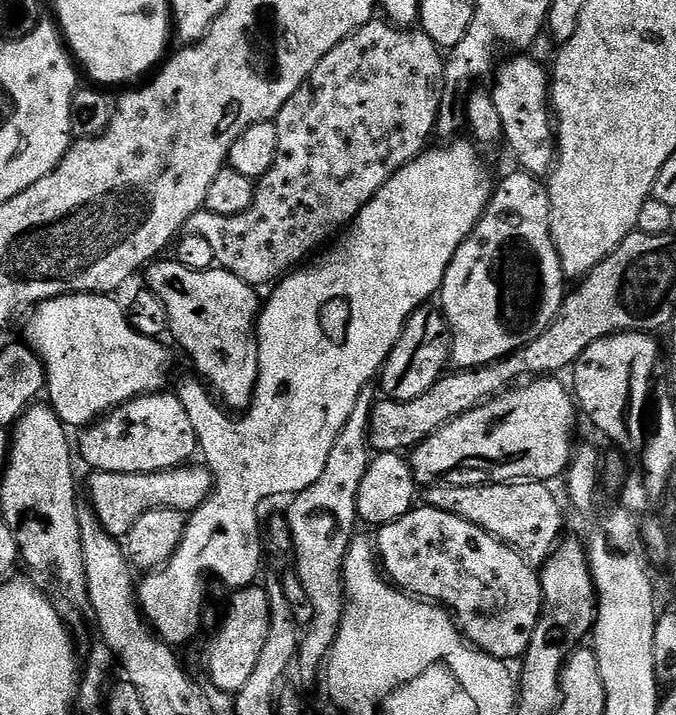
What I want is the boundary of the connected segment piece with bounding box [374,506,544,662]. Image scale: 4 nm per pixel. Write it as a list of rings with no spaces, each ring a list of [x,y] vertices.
[[[427,506],[413,507],[402,518],[379,525],[377,532],[380,533],[374,536],[374,548],[383,575],[400,591],[439,602],[452,613],[461,636],[487,656],[505,662],[519,661],[523,657],[540,617],[540,603],[544,595],[540,589],[537,569],[516,549],[503,544],[497,536],[474,526],[474,522],[466,522],[454,514],[446,514]]]

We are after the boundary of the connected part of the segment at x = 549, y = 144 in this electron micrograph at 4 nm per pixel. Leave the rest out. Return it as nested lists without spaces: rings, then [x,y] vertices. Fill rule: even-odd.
[[[516,54],[505,59],[494,73],[496,85],[491,85],[494,110],[502,118],[503,143],[508,144],[519,167],[532,176],[547,177],[556,162],[556,130],[552,114],[550,72],[528,54]]]

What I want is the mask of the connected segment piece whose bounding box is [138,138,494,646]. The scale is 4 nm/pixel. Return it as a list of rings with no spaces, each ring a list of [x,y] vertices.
[[[456,138],[451,142],[441,143],[439,146],[441,148],[429,147],[421,152],[415,160],[397,170],[380,187],[378,194],[374,194],[374,198],[370,198],[370,202],[366,206],[362,206],[362,210],[357,214],[355,220],[347,225],[346,231],[327,249],[329,252],[325,256],[317,255],[311,262],[297,267],[269,291],[273,292],[263,301],[260,318],[256,322],[256,361],[258,362],[256,395],[252,397],[250,407],[241,415],[244,417],[232,418],[233,415],[213,398],[204,382],[195,375],[189,374],[189,376],[182,377],[177,386],[174,386],[176,396],[190,417],[190,426],[194,428],[196,443],[202,456],[204,452],[203,463],[212,473],[212,493],[195,512],[187,517],[182,542],[167,564],[163,568],[157,568],[147,573],[143,577],[144,580],[141,579],[138,584],[140,611],[144,613],[144,618],[148,621],[152,631],[165,644],[181,646],[180,644],[195,638],[196,631],[200,628],[200,619],[204,616],[204,575],[207,572],[212,576],[217,576],[222,583],[229,584],[229,589],[232,590],[239,590],[257,583],[256,575],[260,572],[260,548],[262,552],[262,520],[260,524],[260,516],[256,513],[260,508],[260,503],[270,499],[271,496],[291,497],[295,493],[306,490],[306,486],[313,484],[322,475],[322,469],[326,466],[326,458],[330,458],[330,450],[334,447],[334,438],[338,438],[338,434],[342,434],[342,426],[346,426],[346,418],[350,418],[350,410],[354,410],[354,402],[358,402],[358,394],[377,379],[378,373],[383,369],[384,363],[388,361],[388,355],[394,350],[394,346],[402,334],[404,323],[420,308],[425,307],[431,301],[428,300],[431,296],[433,299],[439,293],[444,284],[444,275],[454,254],[469,234],[476,229],[477,222],[483,218],[488,203],[492,201],[494,195],[494,179],[492,180],[491,170],[484,165],[483,158],[476,153],[477,145],[471,139]]]

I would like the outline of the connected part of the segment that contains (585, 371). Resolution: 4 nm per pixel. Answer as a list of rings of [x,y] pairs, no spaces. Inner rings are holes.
[[[615,332],[613,336],[590,342],[570,369],[571,391],[579,411],[592,419],[592,424],[612,444],[617,444],[625,457],[639,457],[646,439],[646,413],[653,395],[652,379],[660,360],[657,337],[647,332]]]

